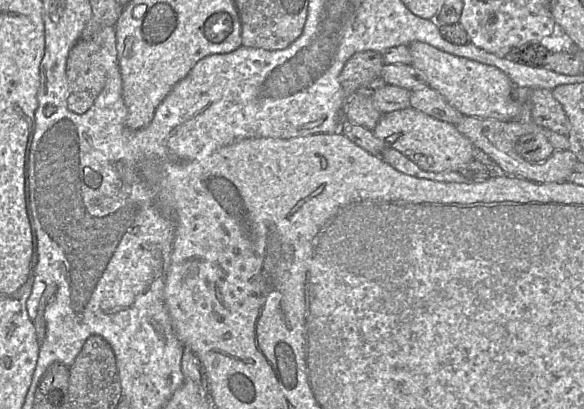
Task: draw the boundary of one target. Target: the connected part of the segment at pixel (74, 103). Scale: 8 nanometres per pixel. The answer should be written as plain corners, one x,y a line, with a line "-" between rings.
113,26
102,28
89,40
79,39
72,47
66,66
68,80
67,107
70,111
83,114
91,108
101,93
112,69
118,68
116,33

